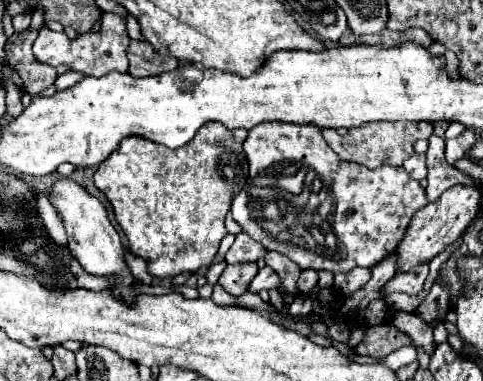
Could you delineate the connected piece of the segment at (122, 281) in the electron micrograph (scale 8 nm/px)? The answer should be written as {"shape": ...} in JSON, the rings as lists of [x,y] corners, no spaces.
{"shape":[[[61,177],[61,179],[57,179],[51,185],[49,203],[57,209],[61,221],[63,221],[65,233],[67,233],[69,251],[81,263],[81,267],[87,273],[91,273],[91,275],[113,275],[115,283],[111,287],[113,287],[115,295],[121,297],[121,299],[125,299],[125,301],[131,301],[135,297],[135,291],[131,289],[133,275],[125,267],[125,261],[123,261],[125,247],[121,245],[119,233],[111,225],[103,203],[99,199],[95,199],[93,195],[89,195],[85,191],[85,187],[81,187],[79,183],[75,183],[69,177]]]}

